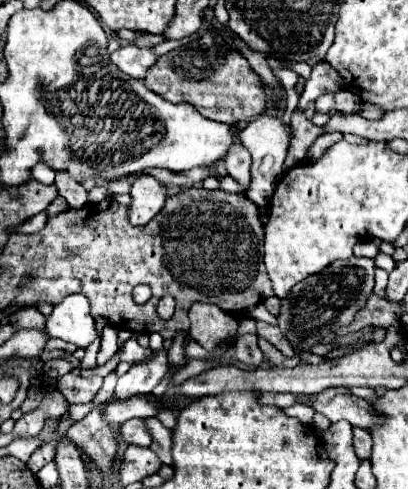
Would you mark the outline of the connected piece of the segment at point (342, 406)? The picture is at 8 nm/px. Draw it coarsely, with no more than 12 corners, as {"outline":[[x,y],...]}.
{"outline":[[329,387],[299,403],[331,423],[367,429],[381,417],[347,387]]}

